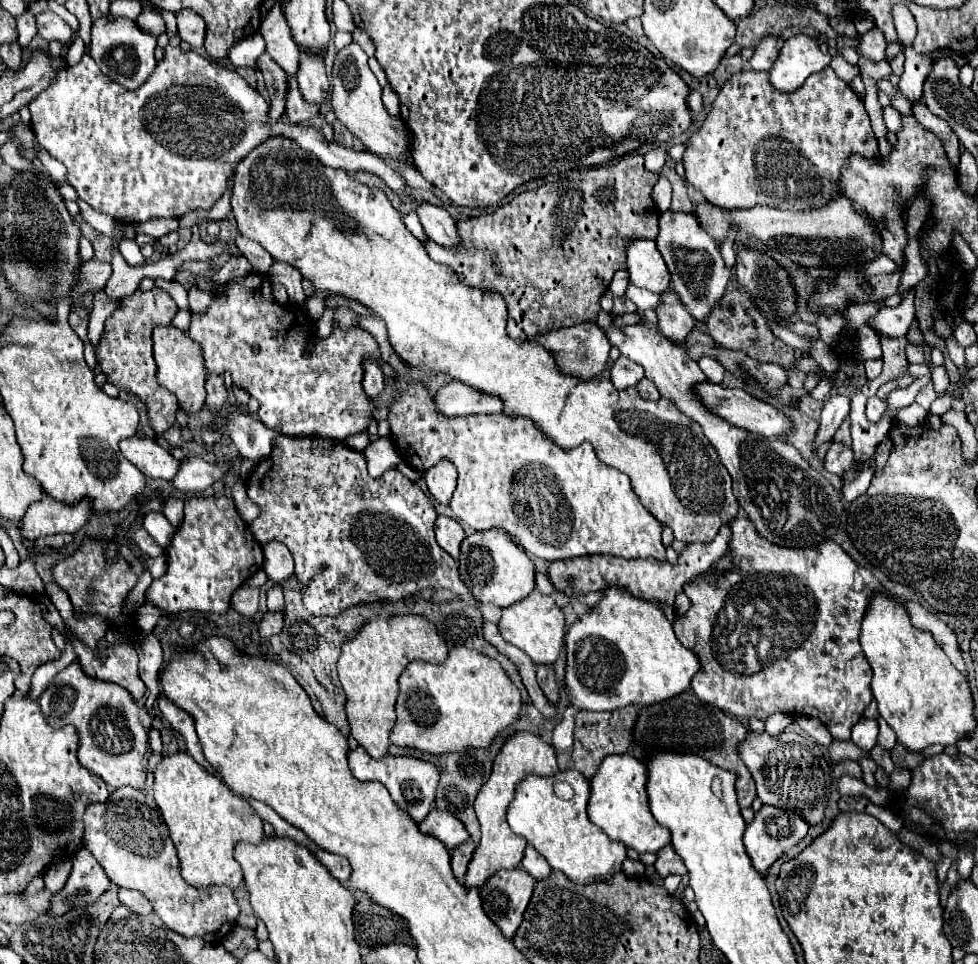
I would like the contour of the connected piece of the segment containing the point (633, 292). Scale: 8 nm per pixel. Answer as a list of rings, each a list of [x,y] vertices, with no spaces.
[[[628,284],[624,296],[626,296],[628,300],[632,300],[632,302],[638,306],[640,312],[644,312],[644,310],[648,310],[648,308],[654,310],[654,308],[658,306],[658,302],[660,302],[660,296],[658,296],[658,294],[648,292],[648,290],[640,290],[640,288],[636,288],[634,284]]]

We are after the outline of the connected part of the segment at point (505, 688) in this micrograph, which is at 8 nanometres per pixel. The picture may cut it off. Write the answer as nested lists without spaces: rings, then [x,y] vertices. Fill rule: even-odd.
[[[456,646],[448,652],[448,658],[442,664],[428,664],[424,660],[412,660],[398,678],[398,698],[396,698],[396,724],[390,732],[390,740],[396,746],[408,746],[430,754],[458,752],[468,746],[488,746],[494,736],[516,722],[520,712],[520,692],[512,684],[506,670],[494,660],[484,656],[478,650],[466,646]]]

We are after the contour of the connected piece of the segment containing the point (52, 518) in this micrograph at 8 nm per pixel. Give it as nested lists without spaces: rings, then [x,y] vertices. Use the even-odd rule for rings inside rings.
[[[44,496],[40,502],[34,502],[20,524],[20,534],[38,540],[42,536],[52,534],[74,534],[78,532],[88,520],[92,512],[90,500],[80,500],[76,504],[62,504],[50,496]]]

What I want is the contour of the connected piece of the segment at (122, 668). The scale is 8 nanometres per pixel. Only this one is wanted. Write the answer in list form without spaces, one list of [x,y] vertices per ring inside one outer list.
[[[72,638],[76,656],[82,664],[82,670],[98,680],[116,682],[124,686],[134,700],[140,700],[146,692],[144,682],[138,676],[138,654],[132,644],[114,644],[108,648],[106,660],[98,656],[96,648]]]

